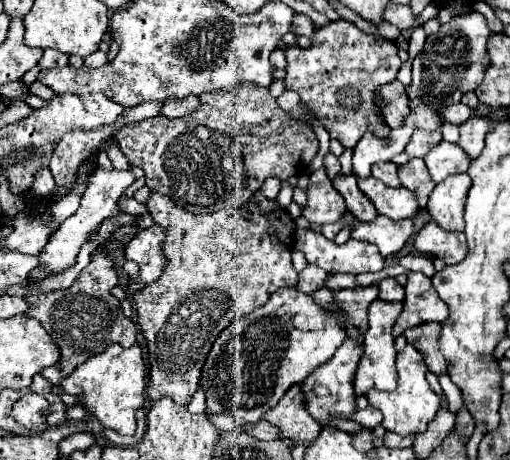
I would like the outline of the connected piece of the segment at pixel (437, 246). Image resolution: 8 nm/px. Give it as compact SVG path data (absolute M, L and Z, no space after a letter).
M430 220L414 240L414 248L422 254L434 254L446 264L458 264L466 256L466 238L462 232L442 230L434 220Z

